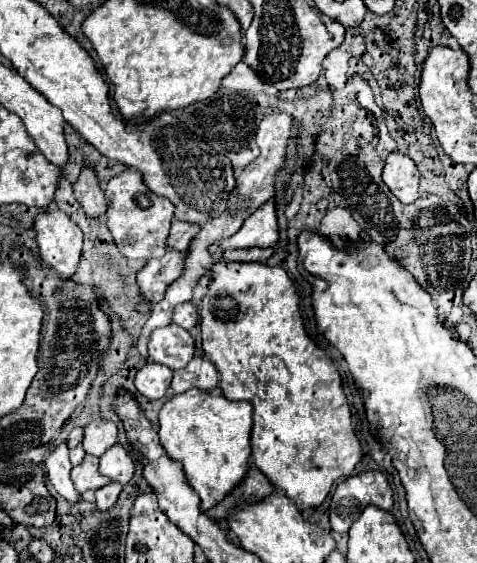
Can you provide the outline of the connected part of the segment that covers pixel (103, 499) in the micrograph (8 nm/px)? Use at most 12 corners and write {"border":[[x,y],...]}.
{"border":[[110,483],[96,491],[100,511],[116,503],[122,485]]}

